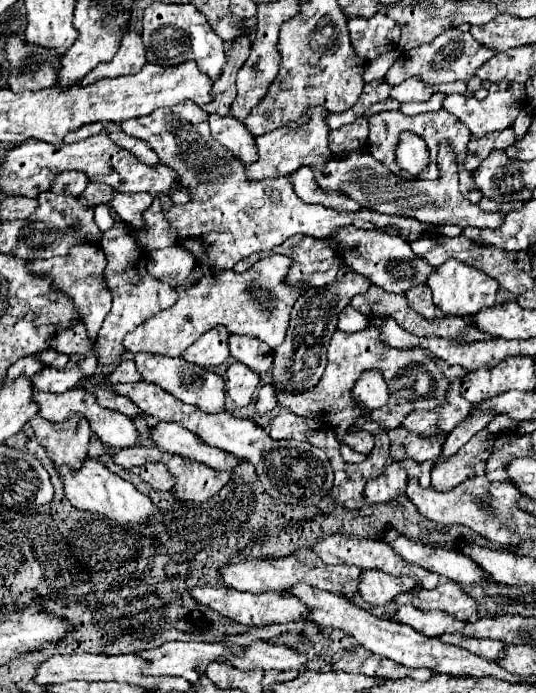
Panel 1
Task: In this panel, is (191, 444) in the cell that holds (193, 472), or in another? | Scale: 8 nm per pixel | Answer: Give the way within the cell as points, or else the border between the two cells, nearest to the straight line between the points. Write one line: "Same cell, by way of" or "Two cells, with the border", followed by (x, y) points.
Two cells, with the border (173, 456), (180, 455), (185, 459), (207, 464), (207, 467), (212, 467), (215, 471), (232, 472)

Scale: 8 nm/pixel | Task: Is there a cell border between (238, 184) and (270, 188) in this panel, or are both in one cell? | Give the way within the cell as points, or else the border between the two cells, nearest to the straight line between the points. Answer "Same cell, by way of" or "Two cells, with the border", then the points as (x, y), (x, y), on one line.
Same cell, by way of (267, 186)

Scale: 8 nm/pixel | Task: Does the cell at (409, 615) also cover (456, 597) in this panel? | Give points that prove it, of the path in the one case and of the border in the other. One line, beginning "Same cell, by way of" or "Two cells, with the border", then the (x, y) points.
Two cells, with the border (399, 606), (411, 604), (413, 607), (426, 612), (446, 611), (455, 619), (467, 621)

